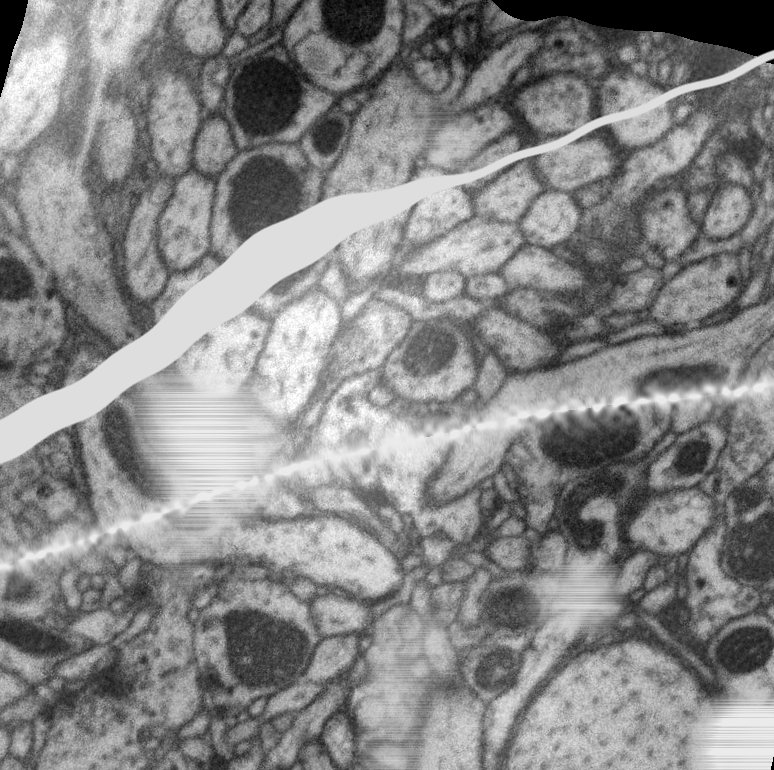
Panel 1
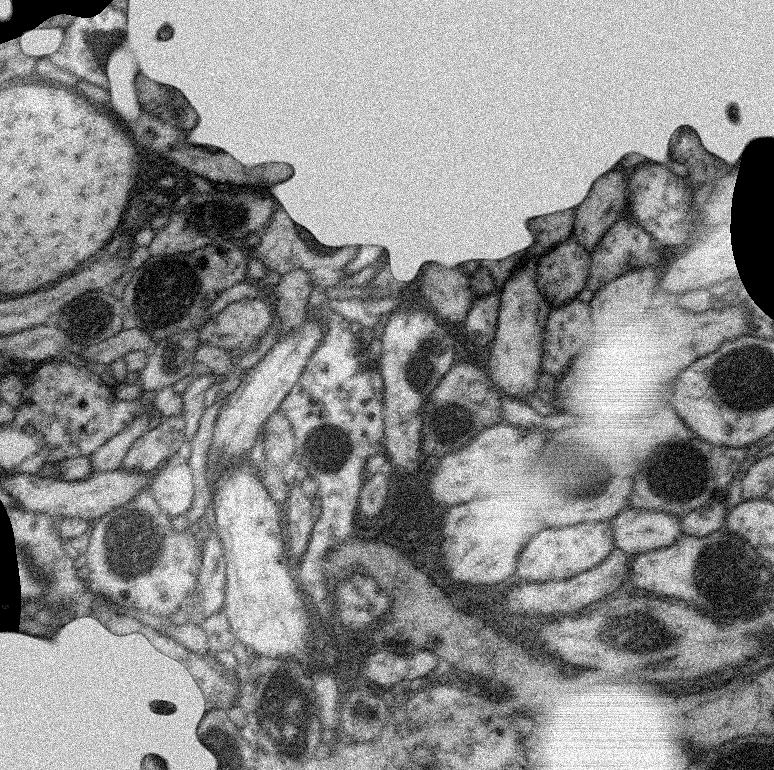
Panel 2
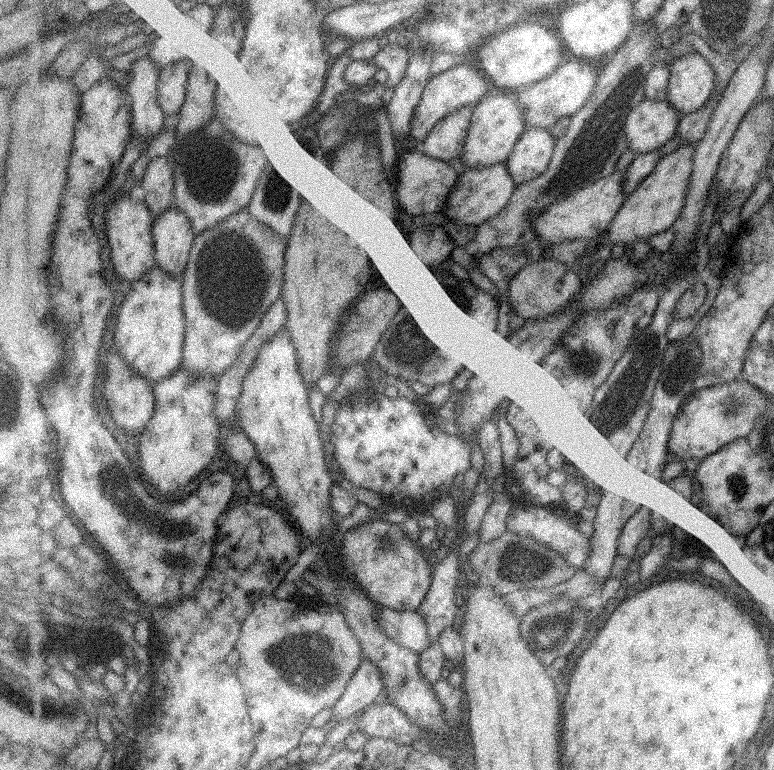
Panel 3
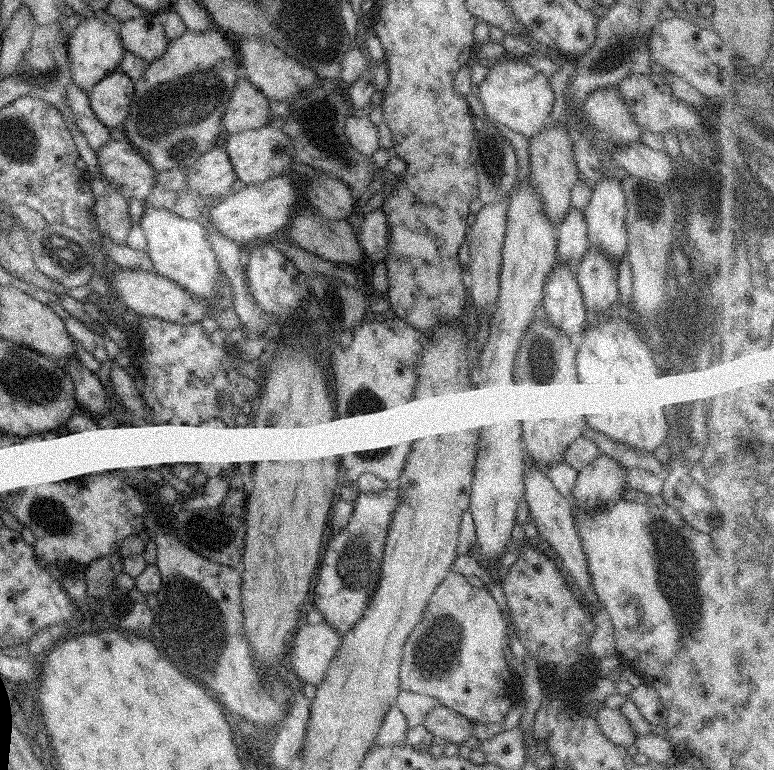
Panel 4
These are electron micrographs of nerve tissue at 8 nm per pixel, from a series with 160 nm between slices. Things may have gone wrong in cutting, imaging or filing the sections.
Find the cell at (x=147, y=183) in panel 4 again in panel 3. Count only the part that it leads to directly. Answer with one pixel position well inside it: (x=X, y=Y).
(x=588, y=216)

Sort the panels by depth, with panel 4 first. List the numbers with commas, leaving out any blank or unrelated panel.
4, 3, 1, 2

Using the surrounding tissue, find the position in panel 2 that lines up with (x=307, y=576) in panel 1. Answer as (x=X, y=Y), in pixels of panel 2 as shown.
(x=211, y=491)

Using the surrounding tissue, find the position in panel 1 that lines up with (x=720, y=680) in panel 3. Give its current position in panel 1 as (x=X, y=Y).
(x=656, y=759)

